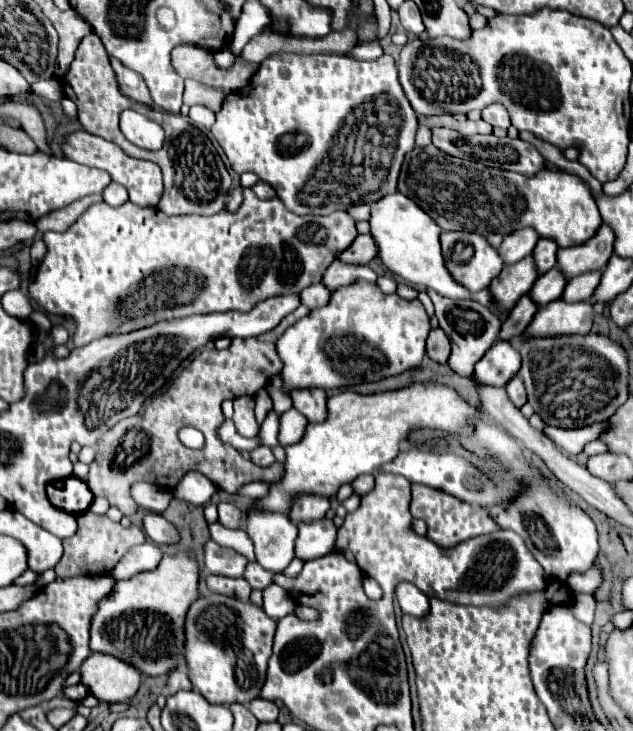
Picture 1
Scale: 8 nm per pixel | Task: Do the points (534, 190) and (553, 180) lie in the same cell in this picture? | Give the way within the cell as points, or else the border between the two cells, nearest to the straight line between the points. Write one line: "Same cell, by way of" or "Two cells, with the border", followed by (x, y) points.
Same cell, by way of (541, 184)

